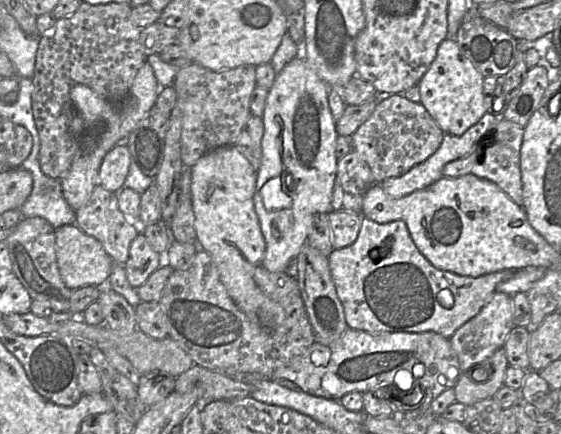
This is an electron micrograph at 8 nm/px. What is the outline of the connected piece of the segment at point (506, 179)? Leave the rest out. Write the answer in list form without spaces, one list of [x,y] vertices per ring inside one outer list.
[[[502,118],[495,128],[495,134],[489,139],[488,135],[481,142],[481,149],[469,156],[454,160],[445,165],[443,169],[444,177],[460,177],[466,174],[473,174],[479,178],[487,179],[497,184],[508,196],[519,206],[523,207],[523,185],[521,176],[521,147],[523,143],[525,127],[517,123],[511,122],[506,118]]]

